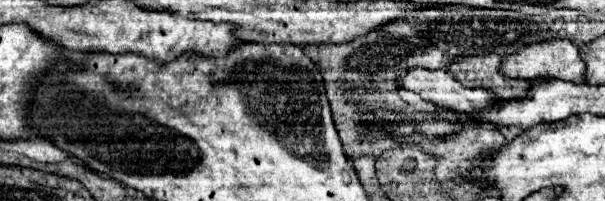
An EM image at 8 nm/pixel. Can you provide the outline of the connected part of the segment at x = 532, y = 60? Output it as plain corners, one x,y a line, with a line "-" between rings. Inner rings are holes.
548,40
540,44
532,44
516,52
514,56
504,58
502,64
502,74
508,78
528,78
528,80
550,80
550,78
560,78
560,80
570,80
570,82
584,82
586,74
586,64
580,56
580,48
570,42
570,40

